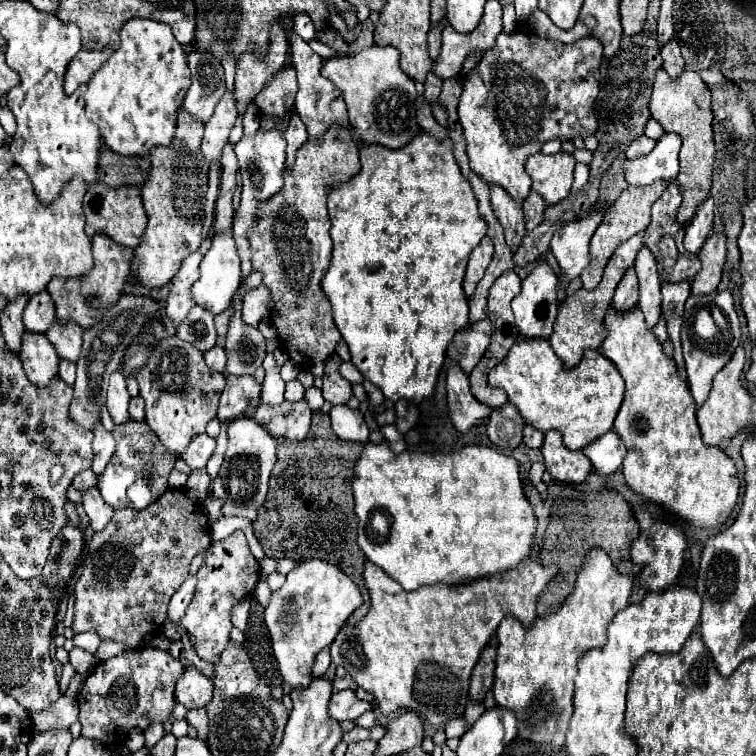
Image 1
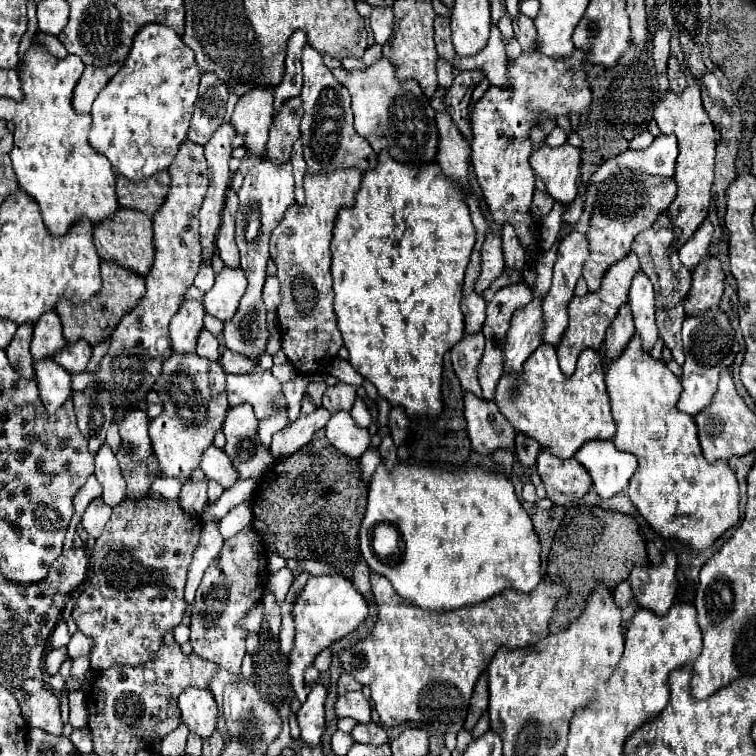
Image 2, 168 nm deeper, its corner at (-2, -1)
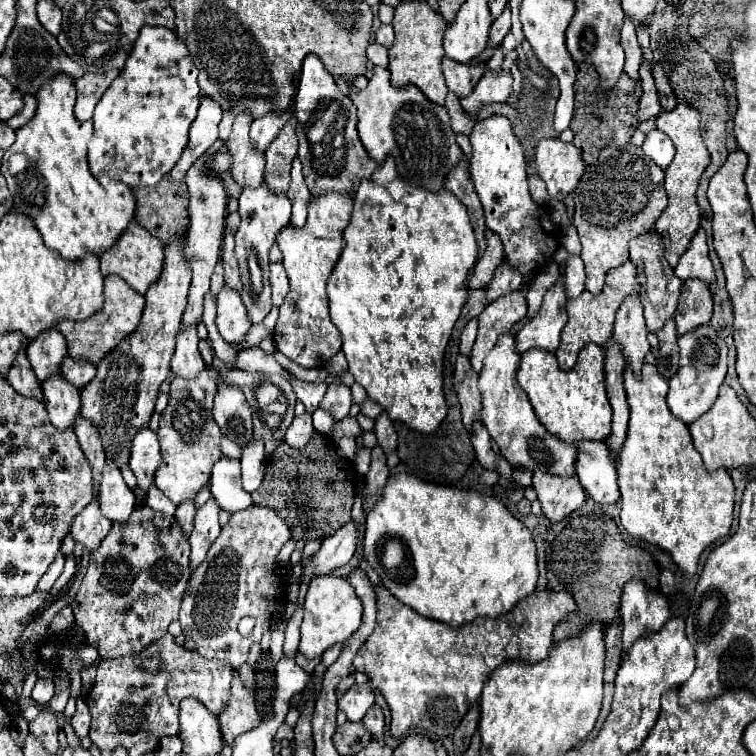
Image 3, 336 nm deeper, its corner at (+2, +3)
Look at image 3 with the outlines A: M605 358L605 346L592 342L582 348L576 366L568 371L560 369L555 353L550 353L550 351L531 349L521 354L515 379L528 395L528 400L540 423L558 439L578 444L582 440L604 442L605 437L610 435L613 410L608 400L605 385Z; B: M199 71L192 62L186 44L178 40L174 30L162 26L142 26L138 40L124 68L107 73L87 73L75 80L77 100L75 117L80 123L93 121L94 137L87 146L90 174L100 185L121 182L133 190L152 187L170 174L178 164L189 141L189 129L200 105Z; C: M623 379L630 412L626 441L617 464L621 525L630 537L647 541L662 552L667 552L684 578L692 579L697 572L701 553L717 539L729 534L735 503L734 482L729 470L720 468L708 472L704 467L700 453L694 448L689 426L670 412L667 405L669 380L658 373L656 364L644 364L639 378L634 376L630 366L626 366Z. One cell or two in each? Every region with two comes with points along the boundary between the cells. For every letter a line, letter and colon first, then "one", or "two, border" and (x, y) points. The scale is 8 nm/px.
A: one
B: two, border (119, 72), (101, 94), (94, 107), (92, 119)
C: one

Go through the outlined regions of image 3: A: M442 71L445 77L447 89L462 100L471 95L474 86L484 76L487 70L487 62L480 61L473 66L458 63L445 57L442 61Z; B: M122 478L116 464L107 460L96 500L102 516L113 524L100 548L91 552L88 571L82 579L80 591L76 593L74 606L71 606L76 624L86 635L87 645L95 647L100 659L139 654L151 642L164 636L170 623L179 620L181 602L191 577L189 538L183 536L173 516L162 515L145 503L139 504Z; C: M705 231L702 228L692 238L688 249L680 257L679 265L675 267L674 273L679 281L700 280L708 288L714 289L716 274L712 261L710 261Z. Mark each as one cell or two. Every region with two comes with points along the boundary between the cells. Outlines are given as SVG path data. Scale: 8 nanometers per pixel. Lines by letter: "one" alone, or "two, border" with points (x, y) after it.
A: one
B: two, border (138, 503), (131, 512), (127, 523), (113, 524)
C: one

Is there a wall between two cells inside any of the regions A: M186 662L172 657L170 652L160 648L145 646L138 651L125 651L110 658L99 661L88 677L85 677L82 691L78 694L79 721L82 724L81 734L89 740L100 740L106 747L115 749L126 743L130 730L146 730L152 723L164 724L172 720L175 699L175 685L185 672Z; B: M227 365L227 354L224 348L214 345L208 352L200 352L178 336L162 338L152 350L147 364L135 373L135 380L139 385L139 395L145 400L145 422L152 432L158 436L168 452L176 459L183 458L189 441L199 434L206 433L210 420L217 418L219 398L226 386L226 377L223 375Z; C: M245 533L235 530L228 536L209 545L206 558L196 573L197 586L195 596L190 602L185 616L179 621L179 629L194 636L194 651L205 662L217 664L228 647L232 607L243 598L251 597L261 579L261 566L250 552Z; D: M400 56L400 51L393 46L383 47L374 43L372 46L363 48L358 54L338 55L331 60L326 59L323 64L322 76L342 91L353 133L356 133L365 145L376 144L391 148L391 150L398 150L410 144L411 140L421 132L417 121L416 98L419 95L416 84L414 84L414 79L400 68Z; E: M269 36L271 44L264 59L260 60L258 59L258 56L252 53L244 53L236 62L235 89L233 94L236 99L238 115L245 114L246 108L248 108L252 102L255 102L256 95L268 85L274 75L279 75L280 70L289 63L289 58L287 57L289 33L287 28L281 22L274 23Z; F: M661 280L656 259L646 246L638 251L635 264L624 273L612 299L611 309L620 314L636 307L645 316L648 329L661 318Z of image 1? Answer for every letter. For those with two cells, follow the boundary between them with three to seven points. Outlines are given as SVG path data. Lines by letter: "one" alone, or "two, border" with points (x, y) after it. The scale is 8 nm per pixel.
A: one
B: two, border (204, 353), (204, 361), (212, 369), (222, 373)
C: one
D: one
E: one
F: two, border (633, 267), (637, 277), (637, 306)

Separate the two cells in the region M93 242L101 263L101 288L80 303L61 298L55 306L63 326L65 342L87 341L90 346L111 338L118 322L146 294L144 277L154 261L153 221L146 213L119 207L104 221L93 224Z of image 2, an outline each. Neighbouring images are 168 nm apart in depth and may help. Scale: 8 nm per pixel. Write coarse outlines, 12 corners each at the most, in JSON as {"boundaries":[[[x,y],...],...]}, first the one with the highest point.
{"boundaries":[[[119,207],[93,224],[100,260],[142,278],[154,261],[153,221]],[[101,260],[101,288],[55,306],[65,342],[111,338],[144,278]]]}

